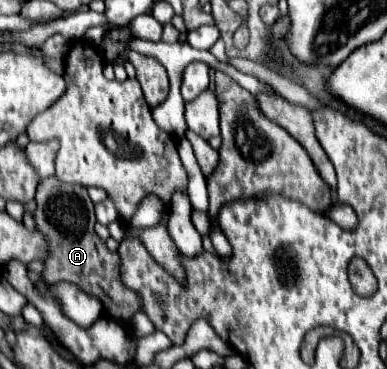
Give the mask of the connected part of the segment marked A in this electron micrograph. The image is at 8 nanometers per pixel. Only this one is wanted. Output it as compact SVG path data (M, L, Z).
M57 178L41 180L37 186L37 208L33 212L35 226L47 238L47 258L43 260L43 280L47 284L71 282L79 290L97 298L103 304L105 316L117 322L123 330L133 332L131 318L143 310L141 296L121 282L121 258L111 254L105 242L95 234L95 210L93 202L85 190L79 190L79 196L65 196L63 182Z

